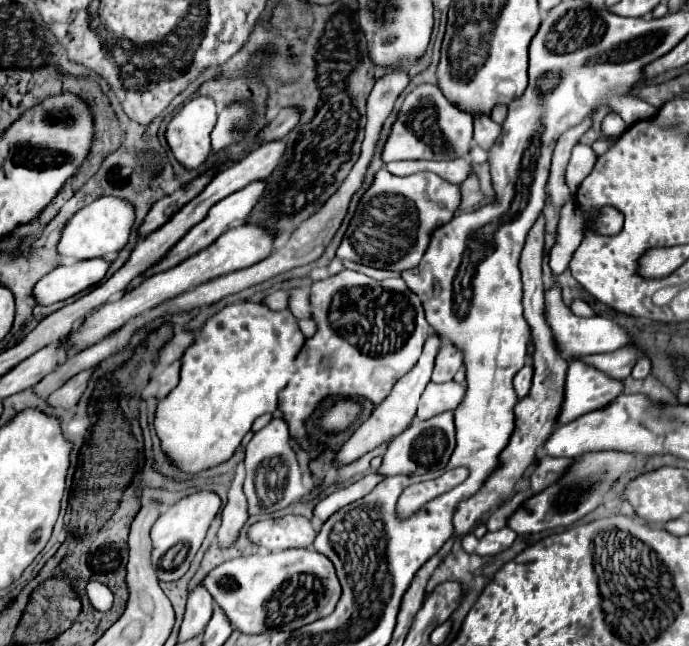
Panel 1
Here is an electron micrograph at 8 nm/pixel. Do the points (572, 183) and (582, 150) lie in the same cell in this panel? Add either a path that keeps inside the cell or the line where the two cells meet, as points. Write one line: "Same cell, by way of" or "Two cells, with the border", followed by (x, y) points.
Same cell, by way of (581, 167)

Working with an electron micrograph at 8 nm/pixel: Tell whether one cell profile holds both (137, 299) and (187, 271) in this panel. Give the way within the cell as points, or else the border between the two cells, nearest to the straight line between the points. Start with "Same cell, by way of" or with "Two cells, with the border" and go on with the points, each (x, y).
Same cell, by way of (162, 288)

